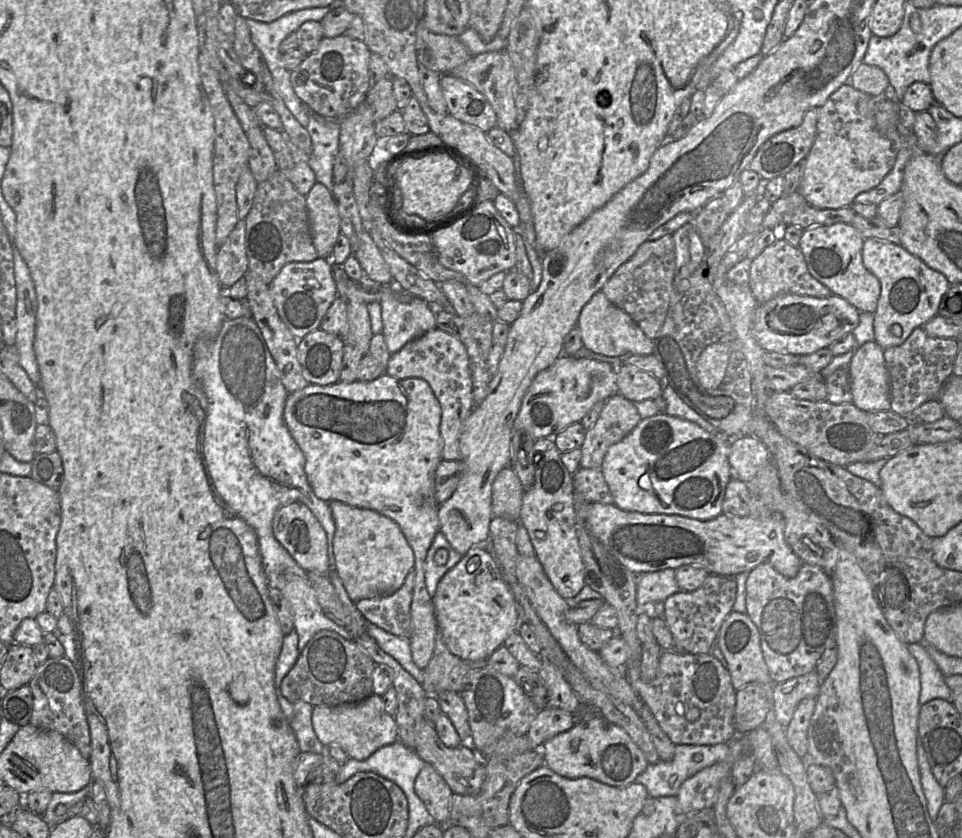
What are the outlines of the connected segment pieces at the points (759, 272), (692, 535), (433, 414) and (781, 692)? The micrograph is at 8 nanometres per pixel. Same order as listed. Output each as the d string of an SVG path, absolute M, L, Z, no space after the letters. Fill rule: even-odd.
M785 239L776 240L752 260L749 288L758 304L765 303L782 294L825 298L831 291L816 280L809 272L805 258L799 247L794 247Z
M587 503L586 524L591 534L627 569L640 575L665 569L677 569L691 565L705 569L709 574L734 577L739 573L750 572L762 563L770 564L787 578L795 577L803 562L792 551L785 540L785 523L776 514L770 518L735 517L721 513L711 520L698 520L681 515L643 514L625 511L614 504Z
M386 373L370 382L338 381L328 386L309 384L287 396L283 418L305 457L307 480L319 498L327 502L340 501L374 510L398 524L411 546L416 571L411 603L412 634L409 638L414 663L424 670L434 653L438 624L433 598L425 583L425 559L435 535L440 532L435 500L435 471L442 461L443 440L440 435L442 410L430 385L421 378L397 379Z
M814 669L810 673L774 685L772 708L776 720L781 726L784 728L788 726L797 705L802 699L817 697L821 682Z

